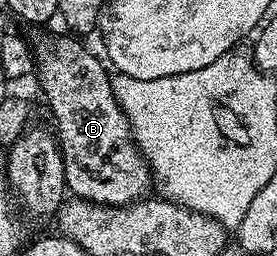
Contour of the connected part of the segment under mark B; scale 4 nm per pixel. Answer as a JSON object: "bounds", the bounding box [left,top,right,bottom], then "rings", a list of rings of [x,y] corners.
{"bounds":[35,34,150,207],"rings":[[[64,34],[58,39],[45,35],[35,43],[35,79],[41,82],[57,122],[55,138],[61,148],[68,194],[99,205],[126,207],[150,194],[150,172],[133,139],[128,117],[117,103],[106,64],[97,60],[80,38]]]}

